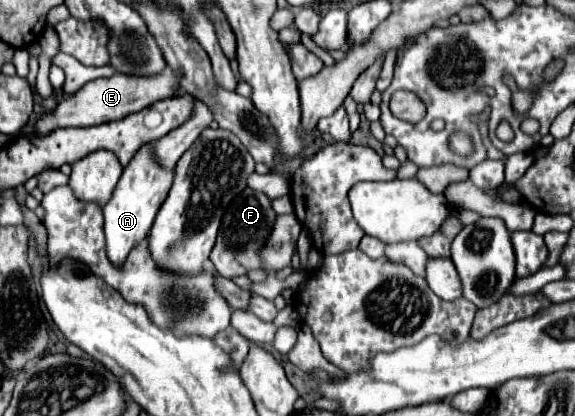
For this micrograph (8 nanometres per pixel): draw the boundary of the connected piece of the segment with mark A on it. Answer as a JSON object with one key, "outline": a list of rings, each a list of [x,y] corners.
{"outline":[[[146,143],[140,147],[134,155],[134,159],[124,167],[124,173],[114,189],[114,195],[110,197],[110,203],[104,207],[104,231],[106,231],[106,253],[108,259],[116,265],[120,265],[130,249],[140,243],[148,233],[154,223],[154,217],[166,199],[170,187],[174,181],[174,169],[162,167],[154,159],[152,143]]]}

